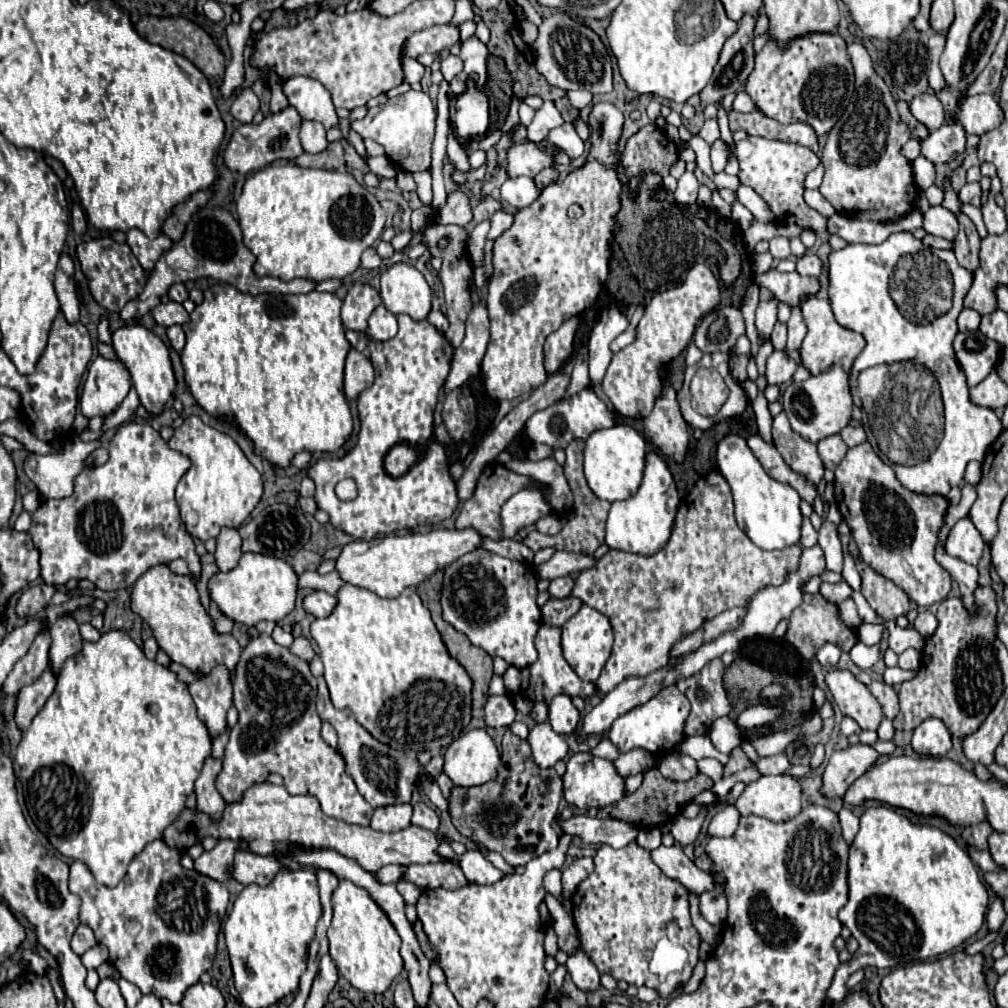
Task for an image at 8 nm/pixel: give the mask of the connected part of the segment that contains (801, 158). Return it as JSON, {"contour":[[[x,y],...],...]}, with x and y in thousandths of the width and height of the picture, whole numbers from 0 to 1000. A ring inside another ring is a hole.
{"contour":[[[742,135],[736,141],[730,143],[730,157],[734,161],[734,183],[748,187],[766,206],[766,210],[770,212],[772,220],[788,220],[794,226],[804,226],[808,230],[819,230],[819,216],[815,212],[812,212],[810,208],[806,208],[798,196],[798,177],[804,169],[808,169],[813,163],[813,157],[794,145],[794,143],[782,143],[782,141],[774,141],[774,139],[760,139],[754,135]]]}

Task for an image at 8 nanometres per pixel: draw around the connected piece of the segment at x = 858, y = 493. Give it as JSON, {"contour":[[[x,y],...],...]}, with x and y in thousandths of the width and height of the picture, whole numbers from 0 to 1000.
{"contour":[[[861,438],[843,444],[827,470],[829,498],[843,522],[855,556],[893,581],[913,603],[935,597],[942,587],[944,573],[927,556],[927,542],[940,496],[937,492],[919,492],[897,484],[889,476],[887,466],[871,454]]]}

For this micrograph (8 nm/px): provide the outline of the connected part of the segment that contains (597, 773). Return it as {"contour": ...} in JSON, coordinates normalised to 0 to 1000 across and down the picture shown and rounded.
{"contour":[[[575,746],[575,748],[567,748],[562,756],[562,766],[558,770],[560,776],[560,792],[565,800],[571,802],[599,802],[605,798],[611,798],[613,794],[617,794],[619,790],[619,772],[611,768],[607,756],[597,754],[587,750],[585,746]]]}

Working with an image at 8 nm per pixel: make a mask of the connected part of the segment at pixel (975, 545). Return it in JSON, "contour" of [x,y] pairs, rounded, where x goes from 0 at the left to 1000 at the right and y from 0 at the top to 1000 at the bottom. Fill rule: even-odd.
{"contour":[[[962,512],[952,514],[946,524],[940,530],[938,536],[938,548],[942,552],[948,552],[964,562],[970,560],[970,556],[974,554],[974,546],[976,546],[976,536],[974,530],[968,526],[968,522],[964,520]]]}

